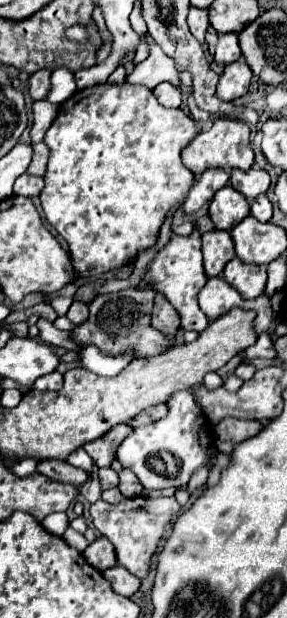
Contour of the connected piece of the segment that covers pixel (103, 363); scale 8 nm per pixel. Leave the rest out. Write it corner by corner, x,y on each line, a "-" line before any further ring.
83,347
79,351
79,363
93,371
95,375
107,375
107,377
113,377
113,375
119,375
133,359
137,359
137,355
133,353
121,353
121,355
107,355
103,353
99,347

